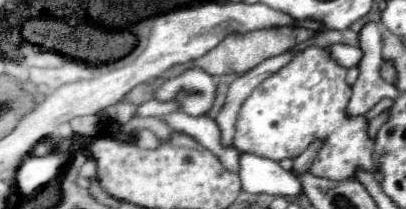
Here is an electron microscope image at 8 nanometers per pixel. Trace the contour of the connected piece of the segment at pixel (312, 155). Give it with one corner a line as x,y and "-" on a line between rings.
315,140
315,142
311,142
309,148
303,150
303,152
295,158
295,162
293,162
293,170
295,170
295,172
305,172
305,170
309,170
311,164
313,164
313,160
317,158
321,146
323,146
323,140

